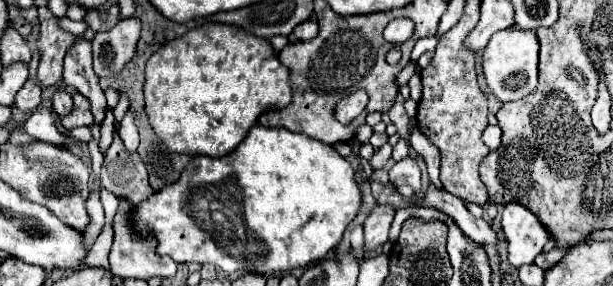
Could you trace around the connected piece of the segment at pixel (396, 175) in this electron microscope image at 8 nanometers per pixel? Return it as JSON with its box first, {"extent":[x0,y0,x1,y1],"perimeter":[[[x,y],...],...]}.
{"extent":[389,155,421,195],"perimeter":[[[407,155],[389,169],[389,181],[401,195],[415,195],[421,191],[421,171],[415,157]]]}

